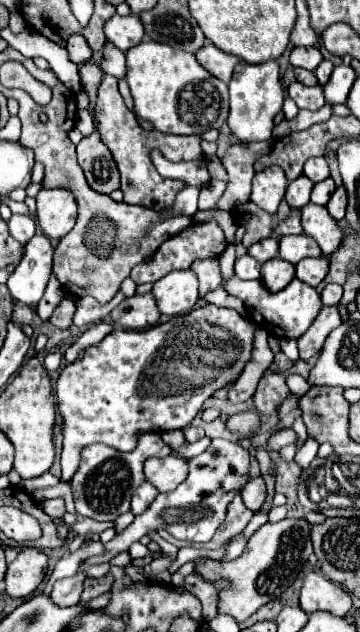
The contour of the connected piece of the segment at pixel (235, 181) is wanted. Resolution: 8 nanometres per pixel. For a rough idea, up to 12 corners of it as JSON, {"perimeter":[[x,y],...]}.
{"perimeter":[[237,143],[221,157],[229,185],[217,209],[249,199],[253,163],[265,143]]}

